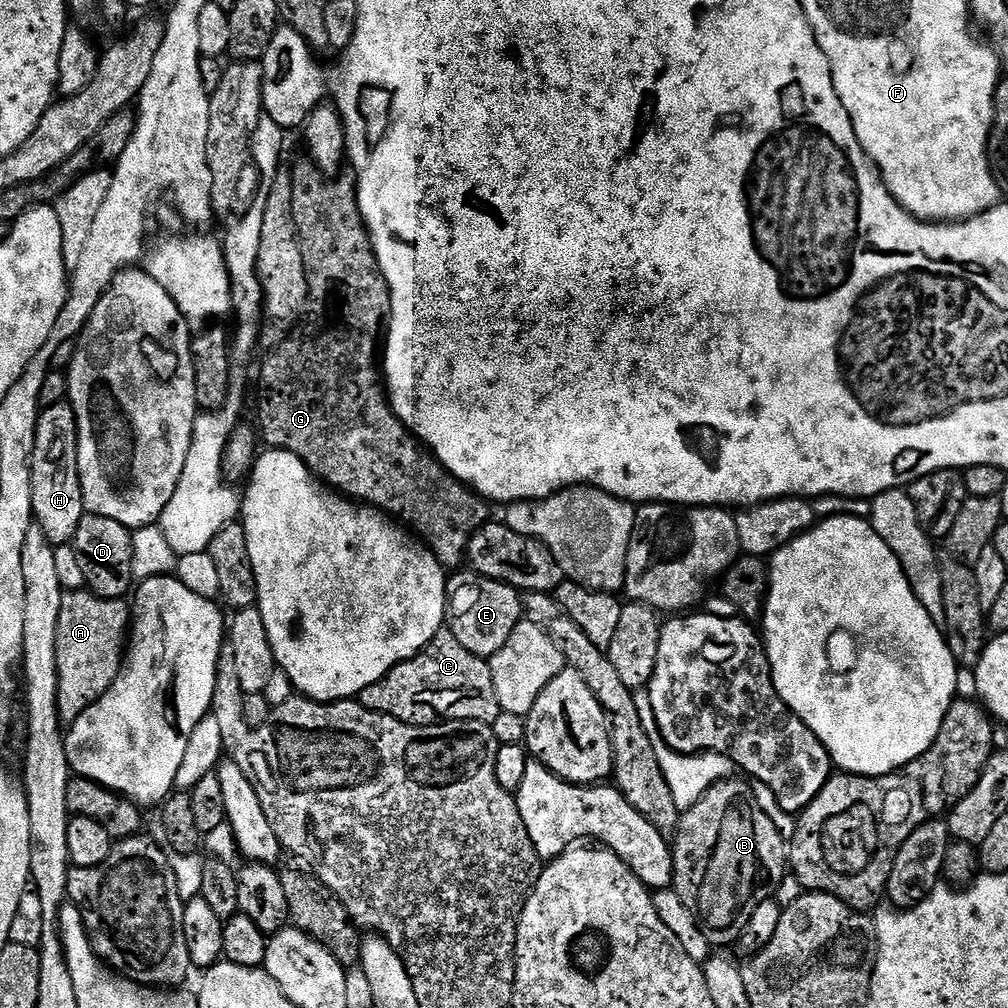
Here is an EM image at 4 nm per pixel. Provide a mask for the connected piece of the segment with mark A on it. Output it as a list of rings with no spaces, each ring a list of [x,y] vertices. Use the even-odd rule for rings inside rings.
[[[89,590],[65,592],[62,598],[62,612],[58,614],[58,710],[60,719],[71,726],[91,704],[98,702],[102,694],[118,678],[120,666],[126,655],[126,641],[130,636],[130,608],[123,599],[107,600]]]

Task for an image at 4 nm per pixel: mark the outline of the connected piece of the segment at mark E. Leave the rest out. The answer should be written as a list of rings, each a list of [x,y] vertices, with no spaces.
[[[471,570],[457,571],[448,581],[446,628],[462,646],[466,646],[466,650],[470,650],[470,654],[491,658],[506,646],[506,638],[514,634],[523,616],[521,593],[509,584],[478,576]]]

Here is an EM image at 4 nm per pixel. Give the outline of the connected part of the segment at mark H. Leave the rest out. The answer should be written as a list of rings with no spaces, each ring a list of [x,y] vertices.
[[[67,402],[47,405],[38,418],[32,455],[32,514],[35,523],[54,546],[72,544],[85,513],[78,470],[76,415]]]

